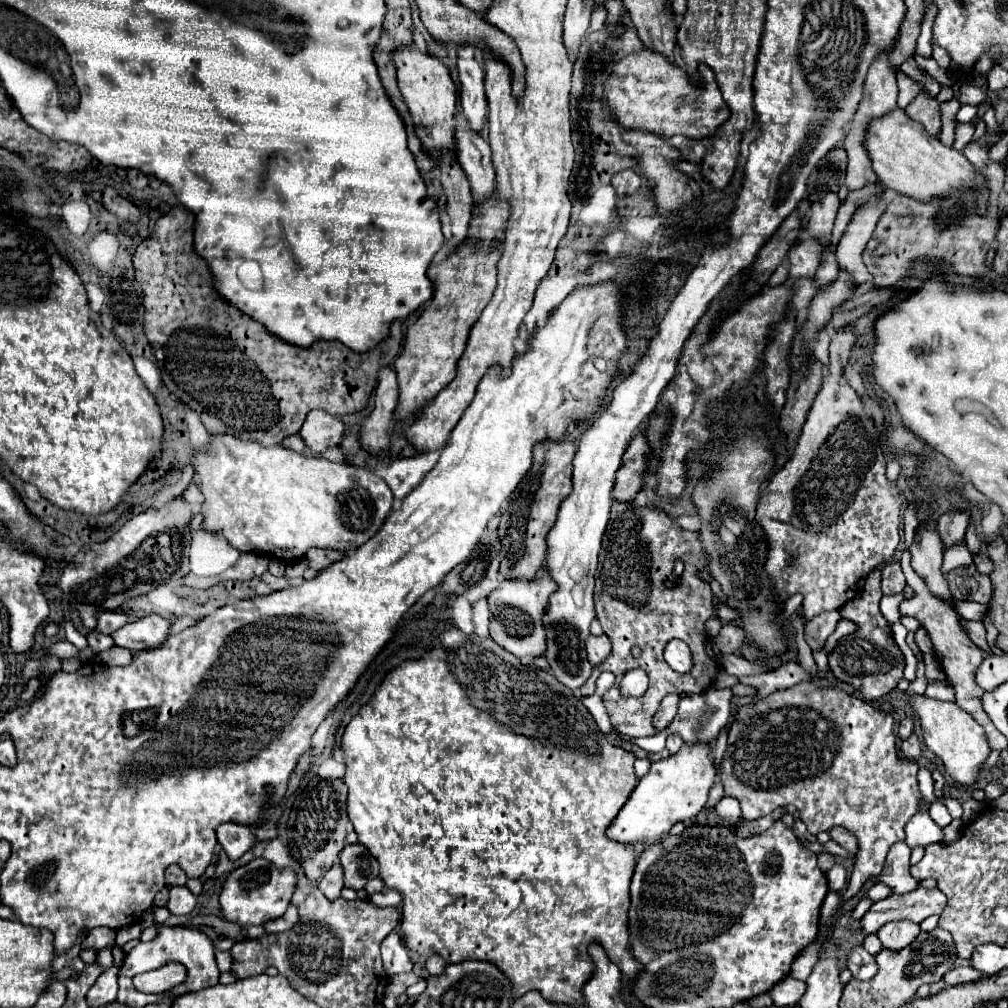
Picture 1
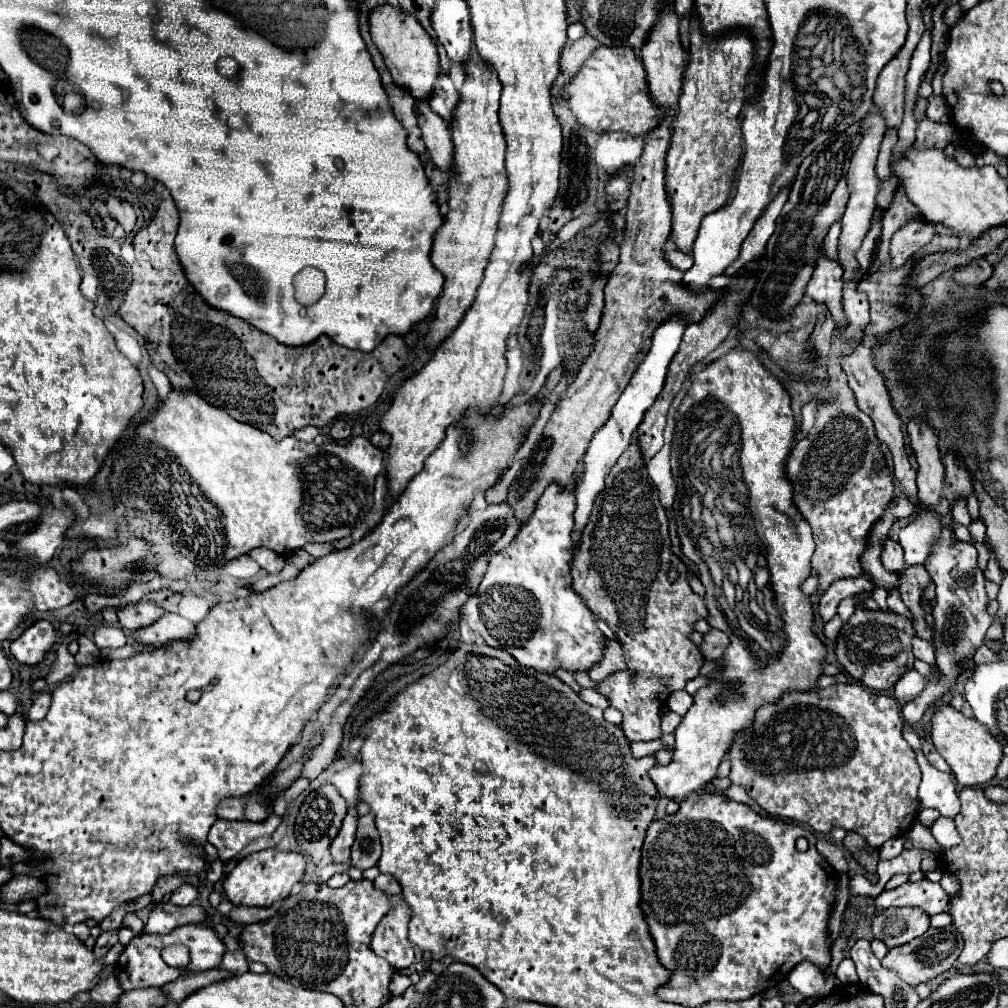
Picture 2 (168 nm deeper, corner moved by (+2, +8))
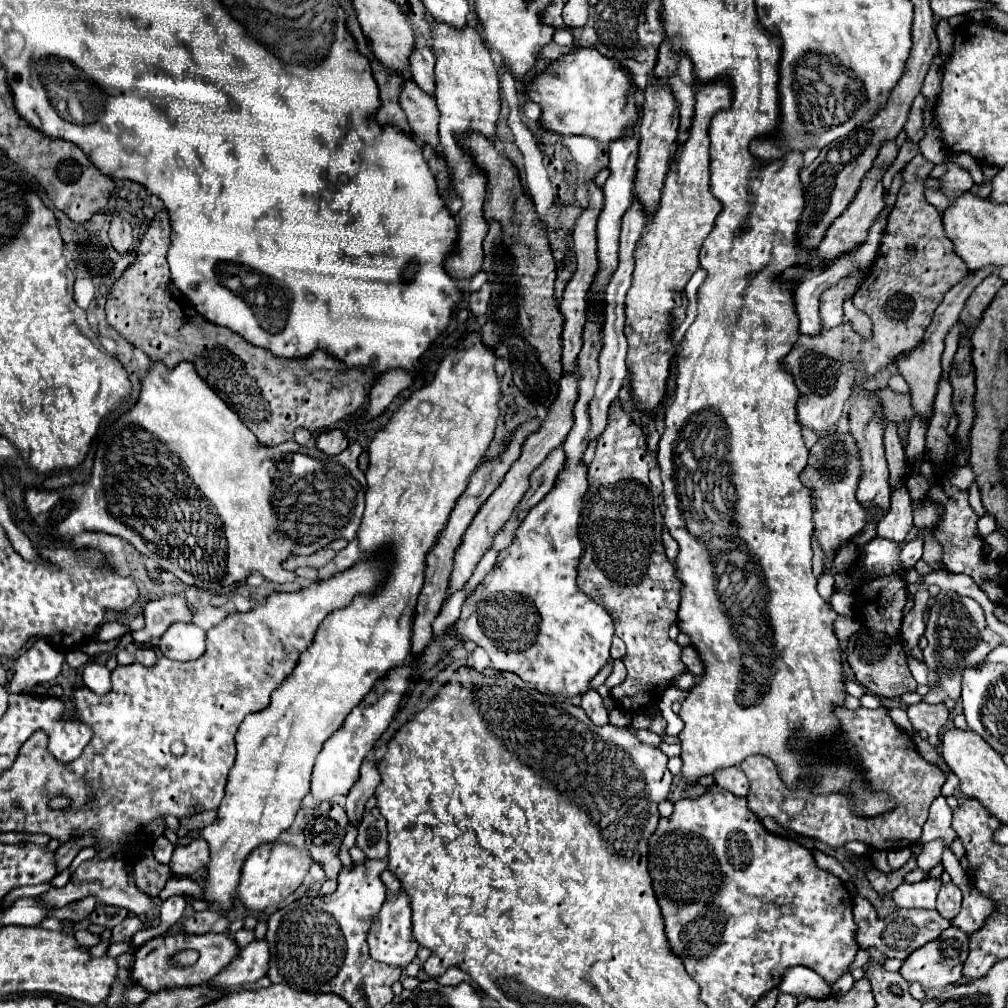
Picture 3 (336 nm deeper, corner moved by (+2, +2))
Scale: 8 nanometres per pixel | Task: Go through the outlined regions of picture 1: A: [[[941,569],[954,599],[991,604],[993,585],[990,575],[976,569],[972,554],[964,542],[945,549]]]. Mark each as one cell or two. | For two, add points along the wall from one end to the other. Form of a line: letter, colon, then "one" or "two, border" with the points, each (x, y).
A: two, border (973, 563), (956, 566), (943, 573)

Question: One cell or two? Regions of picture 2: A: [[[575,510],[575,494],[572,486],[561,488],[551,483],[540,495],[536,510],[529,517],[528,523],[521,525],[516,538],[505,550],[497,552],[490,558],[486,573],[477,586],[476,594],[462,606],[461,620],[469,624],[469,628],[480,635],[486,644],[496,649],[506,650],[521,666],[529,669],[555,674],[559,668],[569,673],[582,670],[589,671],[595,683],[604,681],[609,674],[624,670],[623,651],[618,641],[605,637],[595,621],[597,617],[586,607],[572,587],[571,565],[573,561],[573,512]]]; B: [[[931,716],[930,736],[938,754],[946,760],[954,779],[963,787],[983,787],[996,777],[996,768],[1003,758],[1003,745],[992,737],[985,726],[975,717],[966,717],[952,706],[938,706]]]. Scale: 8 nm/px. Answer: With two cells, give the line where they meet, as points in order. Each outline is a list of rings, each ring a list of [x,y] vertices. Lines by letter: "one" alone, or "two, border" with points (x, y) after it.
A: two, border (605, 637), (602, 657), (589, 670)
B: one

